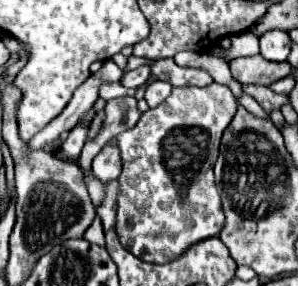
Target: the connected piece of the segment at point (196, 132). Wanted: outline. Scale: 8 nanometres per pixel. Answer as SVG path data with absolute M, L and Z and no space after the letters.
M212 82L210 86L172 88L170 98L160 106L142 114L138 124L120 132L108 144L116 144L122 158L122 174L118 178L116 200L116 234L120 244L144 262L166 264L176 260L188 246L218 236L224 228L224 212L220 194L214 184L214 162L218 158L220 136L236 114L238 102L228 86Z

